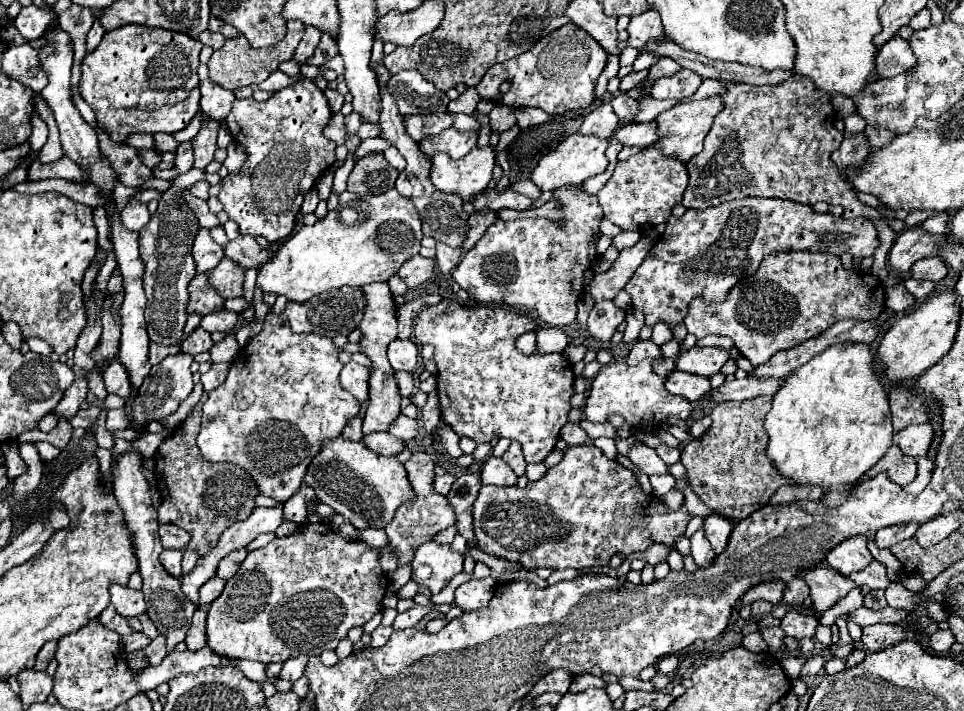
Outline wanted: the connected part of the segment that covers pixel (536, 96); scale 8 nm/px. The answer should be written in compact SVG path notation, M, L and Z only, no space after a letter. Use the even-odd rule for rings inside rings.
M566 23L564 27L552 31L546 37L546 41L538 41L526 53L488 69L484 79L492 73L492 77L494 77L494 101L498 101L502 105L508 105L508 107L540 107L550 115L560 115L560 113L566 113L566 111L572 111L572 109L588 107L594 101L594 85L596 85L596 79L598 79L598 75L602 73L604 67L606 67L606 51L600 47L600 43L594 37L590 37L584 29L580 29L578 25ZM504 81L512 81L512 89L506 95L500 93L500 85Z

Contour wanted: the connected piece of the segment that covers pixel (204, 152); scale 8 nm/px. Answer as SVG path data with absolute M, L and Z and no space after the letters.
M208 117L208 119L202 123L200 133L192 139L194 157L196 157L194 167L204 169L204 167L214 159L214 151L216 151L216 135L218 135L220 125L222 125L220 121Z

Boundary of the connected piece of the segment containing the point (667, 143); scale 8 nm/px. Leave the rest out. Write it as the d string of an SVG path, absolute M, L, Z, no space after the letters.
M708 97L702 101L690 101L690 103L680 103L664 113L660 113L656 117L656 125L658 125L658 141L652 143L650 147L660 147L660 153L668 155L668 157L676 157L678 161L688 161L690 157L694 157L696 153L702 151L702 141L706 137L706 133L710 131L712 119L718 115L718 111L722 109L722 101L720 97Z

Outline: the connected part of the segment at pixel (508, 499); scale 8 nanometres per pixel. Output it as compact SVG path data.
M578 445L564 451L564 459L550 467L538 481L530 481L524 489L520 487L494 487L482 485L478 499L474 501L474 533L480 549L488 555L518 561L528 569L550 567L550 569L586 569L608 565L616 553L630 555L634 551L646 551L654 543L674 545L674 539L686 531L692 515L686 507L670 511L656 499L656 509L648 509L652 503L650 495L644 495L630 469L614 459L606 459L596 445Z

